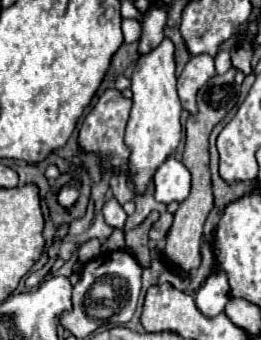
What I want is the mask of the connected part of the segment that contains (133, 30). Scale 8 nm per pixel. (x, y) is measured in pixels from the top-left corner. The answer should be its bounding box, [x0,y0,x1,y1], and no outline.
[122,20,140,44]

